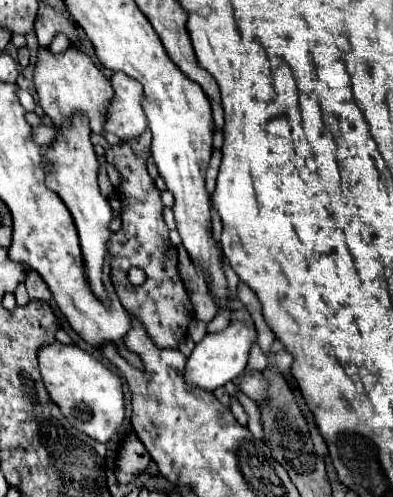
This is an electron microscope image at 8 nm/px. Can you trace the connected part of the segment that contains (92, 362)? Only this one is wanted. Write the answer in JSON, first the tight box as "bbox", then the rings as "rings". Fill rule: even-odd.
{"bbox":[37,342,125,442],"rings":[[[53,342],[37,354],[41,378],[49,390],[49,398],[59,406],[63,416],[83,434],[97,442],[111,442],[119,436],[125,420],[125,398],[121,378],[103,366],[97,358],[75,344]]]}

